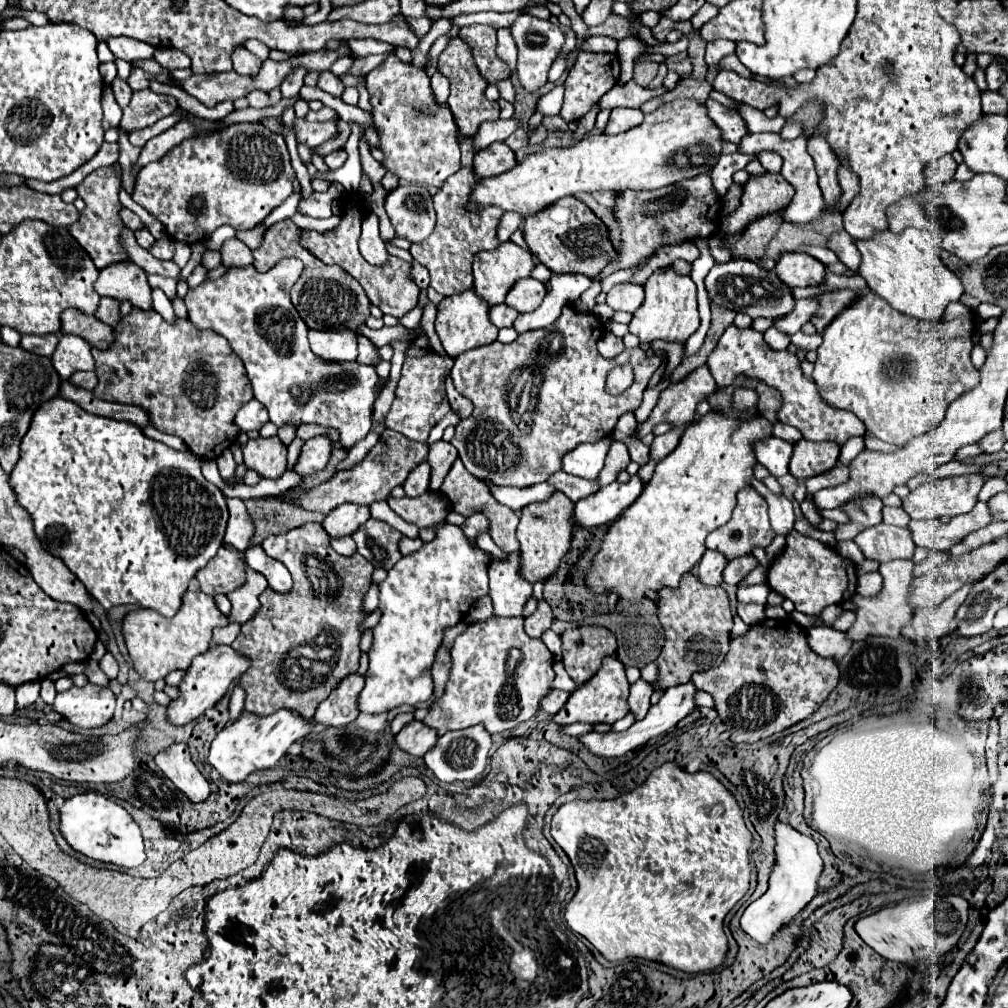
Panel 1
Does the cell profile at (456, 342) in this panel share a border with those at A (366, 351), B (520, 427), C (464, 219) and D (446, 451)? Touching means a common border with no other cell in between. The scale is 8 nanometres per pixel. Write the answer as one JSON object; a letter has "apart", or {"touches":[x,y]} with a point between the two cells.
{"A":"apart","B":{"touches":[475,348]},"C":{"touches":[457,293]},"D":"apart"}

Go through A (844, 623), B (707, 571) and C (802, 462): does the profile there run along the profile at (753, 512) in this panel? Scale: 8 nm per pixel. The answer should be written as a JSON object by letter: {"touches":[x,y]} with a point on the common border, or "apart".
{"A":"apart","B":{"touches":[718,552]},"C":"apart"}

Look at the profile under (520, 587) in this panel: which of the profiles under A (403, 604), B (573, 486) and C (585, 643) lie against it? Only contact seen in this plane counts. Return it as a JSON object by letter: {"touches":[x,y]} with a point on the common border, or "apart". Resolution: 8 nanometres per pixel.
{"A":{"touches":[487,577]},"B":"apart","C":"apart"}

